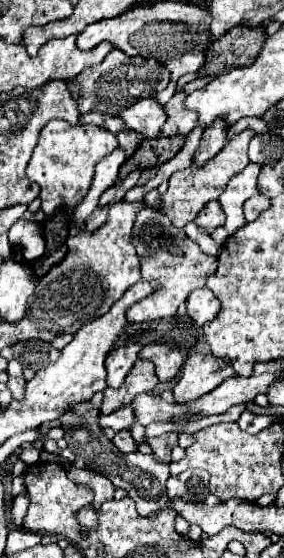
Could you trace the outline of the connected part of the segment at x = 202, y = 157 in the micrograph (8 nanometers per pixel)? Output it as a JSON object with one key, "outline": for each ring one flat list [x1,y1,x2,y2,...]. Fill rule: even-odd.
{"outline":[[217,123,217,127,209,127,209,131,203,131,201,143,193,155,193,165,203,167,225,147,225,143,227,143,227,131,221,131,221,123]]}

